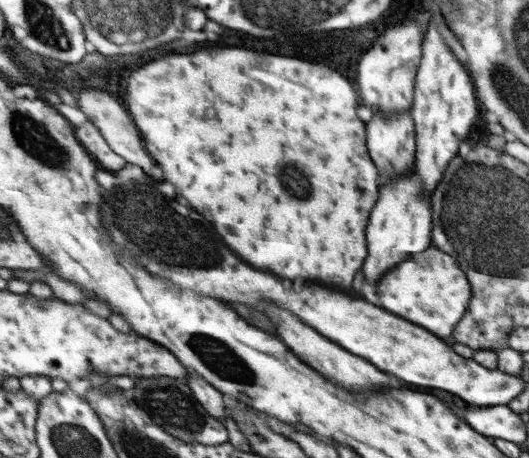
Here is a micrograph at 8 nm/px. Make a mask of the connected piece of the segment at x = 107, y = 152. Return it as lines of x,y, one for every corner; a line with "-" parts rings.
88,120
89,123
84,123
77,131
77,135
81,137
81,141
85,141
85,147
99,159
99,163
103,163
103,168
113,171
121,171
127,167
127,159
121,157
119,153
115,153
115,150
111,147
111,144
107,142
107,139
103,136
103,133
99,130
99,127

